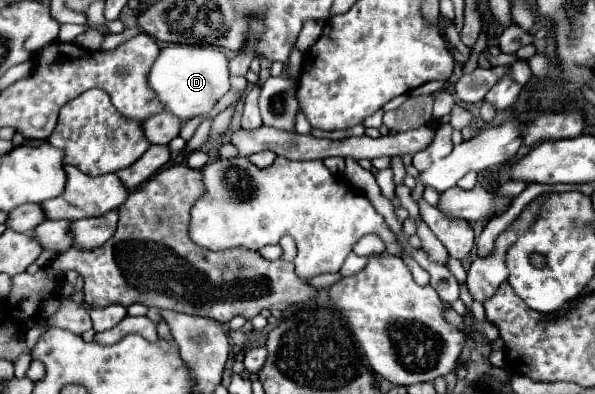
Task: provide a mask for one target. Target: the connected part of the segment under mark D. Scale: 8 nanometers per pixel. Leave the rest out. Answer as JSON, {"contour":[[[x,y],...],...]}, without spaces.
{"contour":[[[166,45],[156,59],[156,65],[150,69],[148,83],[164,101],[166,109],[188,121],[198,115],[206,115],[230,91],[228,79],[228,59],[218,47],[194,47],[194,45]]]}

